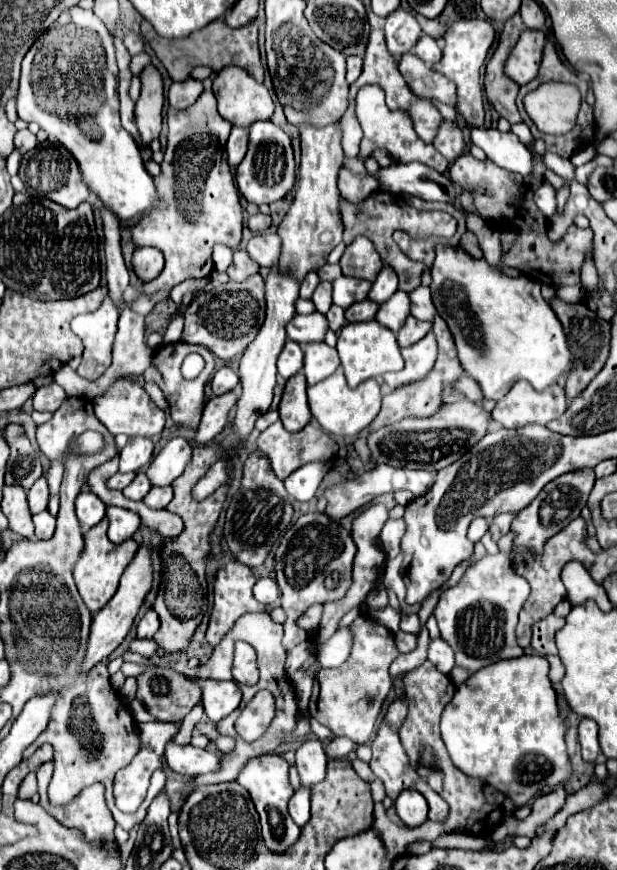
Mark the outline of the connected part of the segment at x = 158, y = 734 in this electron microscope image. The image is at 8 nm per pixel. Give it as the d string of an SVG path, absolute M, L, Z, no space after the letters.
M151 721L151 723L137 723L137 737L141 741L141 745L149 745L155 749L157 755L163 753L165 743L177 735L177 725L175 723L159 723L159 721Z

